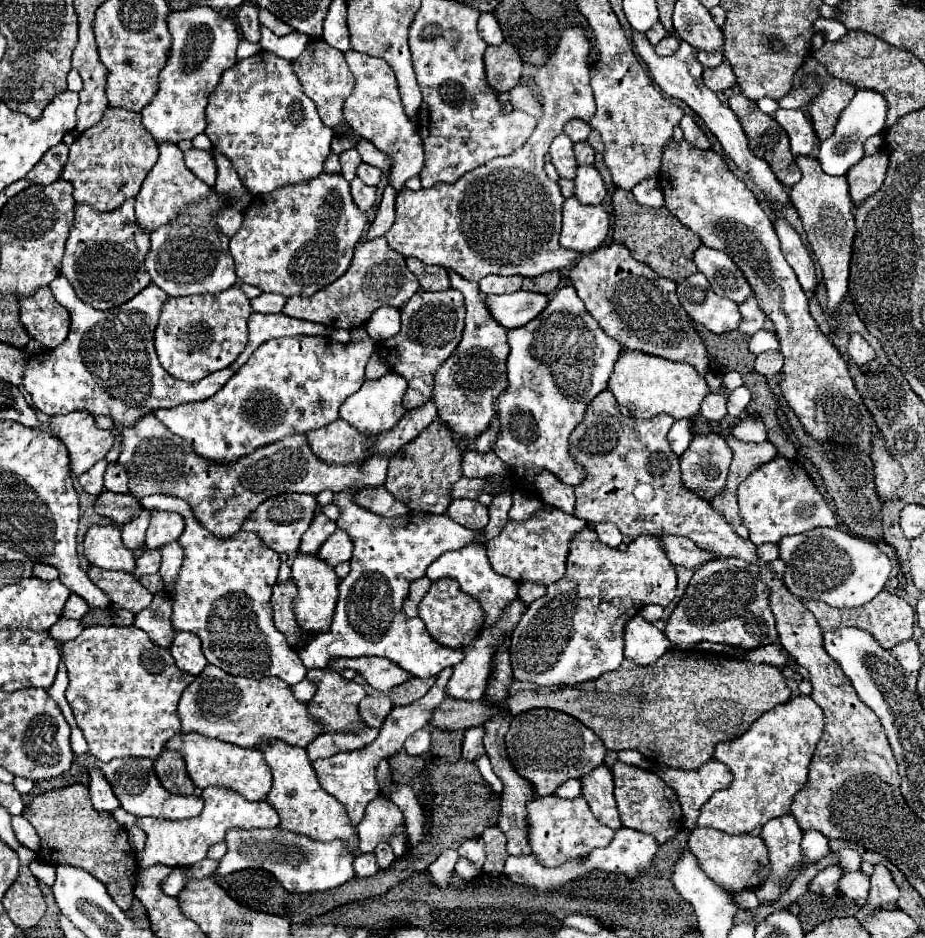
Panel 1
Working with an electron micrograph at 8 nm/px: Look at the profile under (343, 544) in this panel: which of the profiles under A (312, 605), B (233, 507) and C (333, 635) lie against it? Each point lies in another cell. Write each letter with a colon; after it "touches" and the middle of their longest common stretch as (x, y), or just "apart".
A: touches (325, 560)
B: apart
C: touches (350, 540)

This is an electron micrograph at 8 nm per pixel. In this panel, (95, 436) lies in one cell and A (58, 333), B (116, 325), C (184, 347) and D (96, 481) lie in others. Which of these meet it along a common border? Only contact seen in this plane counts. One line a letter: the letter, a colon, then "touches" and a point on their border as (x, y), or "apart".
A: apart
B: touches (74, 411)
C: apart
D: touches (91, 466)

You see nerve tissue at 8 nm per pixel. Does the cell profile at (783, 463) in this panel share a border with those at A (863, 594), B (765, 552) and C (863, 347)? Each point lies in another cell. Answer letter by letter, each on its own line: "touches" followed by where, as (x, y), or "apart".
A: touches (806, 531)
B: touches (767, 542)
C: apart

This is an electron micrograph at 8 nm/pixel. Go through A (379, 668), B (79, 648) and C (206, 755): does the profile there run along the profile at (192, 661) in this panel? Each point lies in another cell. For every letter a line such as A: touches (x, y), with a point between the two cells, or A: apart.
A: apart
B: touches (178, 666)
C: apart

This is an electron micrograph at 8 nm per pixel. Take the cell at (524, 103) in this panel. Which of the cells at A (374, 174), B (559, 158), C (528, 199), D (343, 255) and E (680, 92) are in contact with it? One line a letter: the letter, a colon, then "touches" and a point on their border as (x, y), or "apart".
A: apart
B: apart
C: touches (539, 100)
D: apart
E: apart

